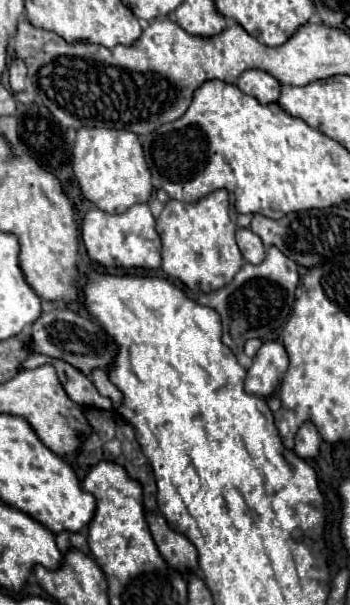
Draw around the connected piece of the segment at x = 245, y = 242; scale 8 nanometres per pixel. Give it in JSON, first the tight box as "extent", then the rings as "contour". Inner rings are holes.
{"extent":[236,229,264,265],"contour":[[[238,229],[236,231],[236,243],[242,251],[242,257],[252,263],[252,265],[258,265],[262,259],[264,259],[264,245],[262,245],[262,239],[252,233],[250,229]]]}

